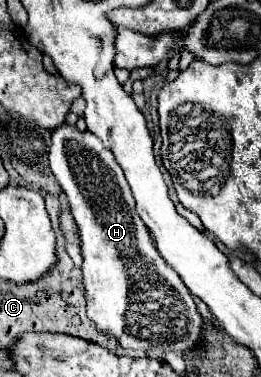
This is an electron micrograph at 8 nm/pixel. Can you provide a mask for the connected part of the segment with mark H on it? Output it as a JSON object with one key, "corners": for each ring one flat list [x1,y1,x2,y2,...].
{"corners":[[64,124,52,132,50,168,62,186,74,220,80,228,84,258,82,276,88,294,88,316,94,320,96,328,116,336,126,350,134,350,138,354,162,354,170,350,184,352,196,346,200,342,200,326,204,320,178,272,174,272,174,268,170,268,154,248,150,230,142,224,142,218,136,212,134,196,112,152,106,150,94,134,80,132,76,126]]}

